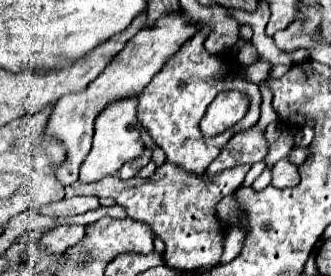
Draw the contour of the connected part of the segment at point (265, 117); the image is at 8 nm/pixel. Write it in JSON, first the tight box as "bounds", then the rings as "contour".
{"bounds":[257,82,278,131],"contour":[[[266,82],[260,83],[259,88],[262,95],[262,104],[260,108],[260,119],[257,125],[262,131],[265,131],[270,123],[275,122],[277,120],[278,116],[273,109],[272,93],[269,87],[266,85]]]}

